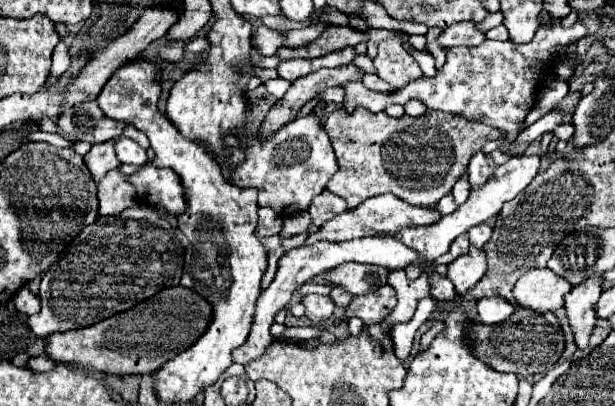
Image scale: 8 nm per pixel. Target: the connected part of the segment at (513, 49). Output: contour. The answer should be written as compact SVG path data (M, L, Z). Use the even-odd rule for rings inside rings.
M576 22L570 28L562 28L560 24L554 24L554 26L540 26L534 38L526 44L516 44L512 40L508 42L484 40L480 46L444 48L446 62L436 72L436 76L432 78L420 76L418 80L412 80L406 86L396 88L394 92L376 92L366 88L362 82L350 82L350 86L344 86L346 100L342 102L342 106L346 110L364 106L370 112L380 112L390 104L406 104L408 100L418 100L428 108L460 114L474 122L484 122L488 126L498 128L504 136L482 146L482 150L490 154L492 150L508 146L518 138L520 124L536 104L536 96L542 86L540 80L554 68L552 50L560 46L568 46L586 34L588 28L582 22Z

